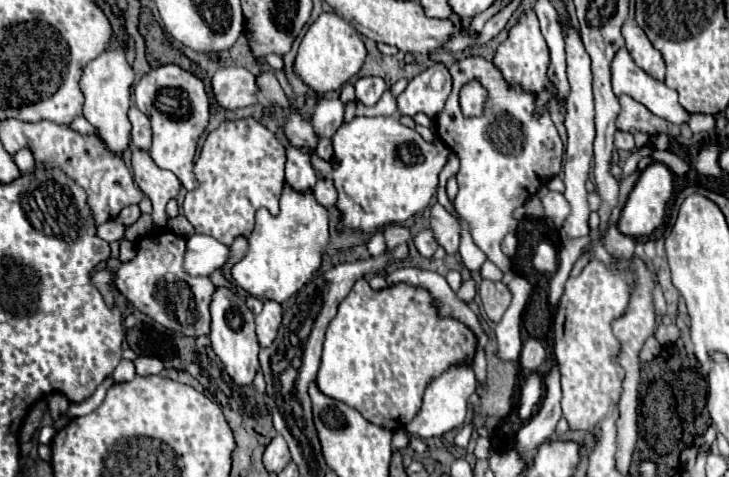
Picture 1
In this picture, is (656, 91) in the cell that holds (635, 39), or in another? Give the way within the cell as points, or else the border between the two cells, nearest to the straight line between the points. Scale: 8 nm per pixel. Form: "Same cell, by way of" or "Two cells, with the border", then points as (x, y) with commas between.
Two cells, with the border (625, 47), (628, 49), (632, 60), (646, 74), (660, 82), (665, 82)

